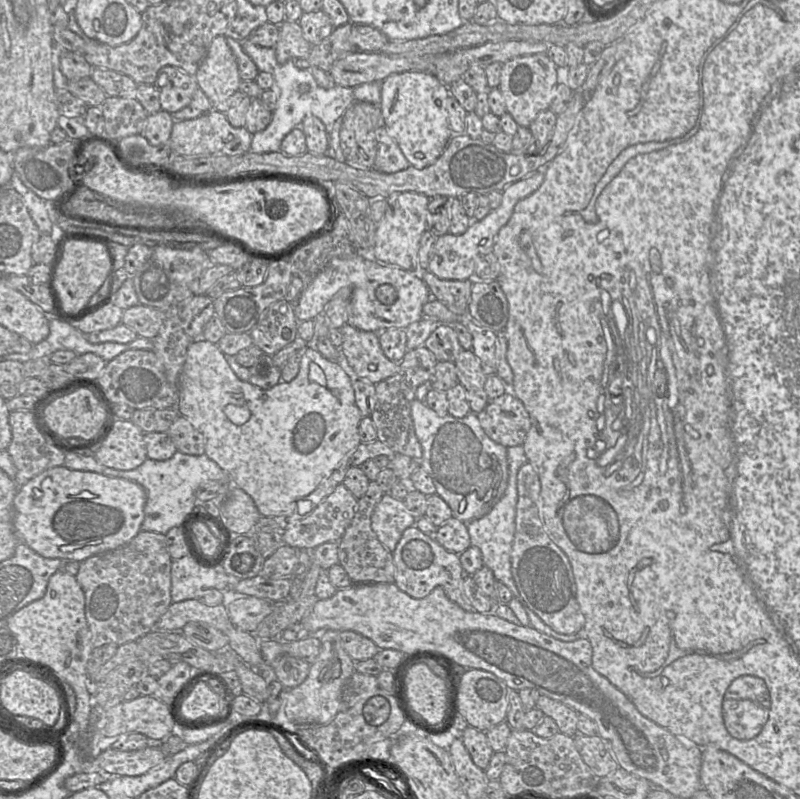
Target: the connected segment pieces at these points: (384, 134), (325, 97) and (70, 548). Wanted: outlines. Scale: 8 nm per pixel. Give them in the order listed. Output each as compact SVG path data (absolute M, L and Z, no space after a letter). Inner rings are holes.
M386 127L374 130L377 140L377 153L373 169L383 173L395 173L411 165L396 141L388 134Z
M249 39L244 40L242 46L246 54L256 64L259 71L270 73L274 77L274 86L271 89L274 90L278 96L277 107L272 112L271 122L263 131L253 134L250 152L270 153L280 151L283 138L293 128L299 127L307 115L313 115L320 119L325 125L329 136L335 121L344 114L354 101L380 104L381 82L379 81L364 83L354 89L339 85L335 85L330 89L324 89L317 84L314 76L309 70L298 68L295 66L293 60L280 64L277 61L274 48L257 46L251 43ZM301 84L309 86L309 91L307 93L300 94L298 88Z
M58 466L43 471L19 486L14 498L13 526L19 543L24 543L41 556L83 561L92 555L115 549L132 540L141 531L145 503L146 491L135 482Z

